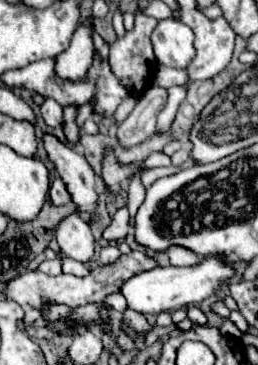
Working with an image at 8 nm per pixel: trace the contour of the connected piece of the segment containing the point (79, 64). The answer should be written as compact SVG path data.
M92 16L82 22L72 34L70 46L54 58L54 72L62 80L82 82L86 80L92 60L94 60L94 42L92 42Z

